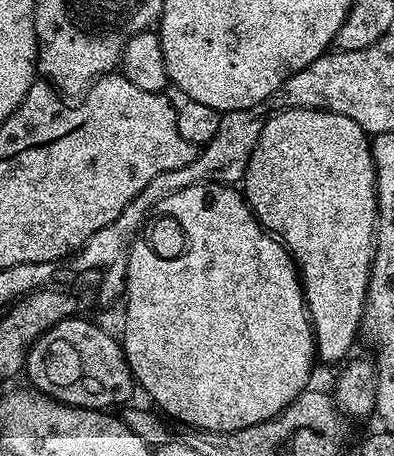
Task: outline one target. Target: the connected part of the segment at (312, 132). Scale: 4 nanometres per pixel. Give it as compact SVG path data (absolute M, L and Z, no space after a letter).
M295 109L279 111L269 116L263 125L263 133L259 133L259 141L249 158L249 168L245 170L243 180L243 194L245 202L249 204L257 220L266 231L272 233L285 244L290 255L293 256L297 270L301 276L301 290L305 292L305 309L309 312L309 323L313 326L313 342L315 355L318 360L325 363L337 363L350 358L349 350L353 342L359 339L361 317L365 312L365 298L369 274L373 264L373 249L377 234L377 170L373 164L373 148L370 136L351 117L343 117L334 111L318 111L311 109Z

